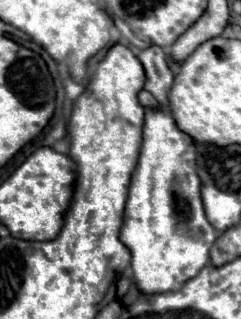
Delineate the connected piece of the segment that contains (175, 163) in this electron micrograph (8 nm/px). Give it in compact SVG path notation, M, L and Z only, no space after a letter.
M144 108L144 142L138 166L132 174L130 194L120 230L122 244L132 254L132 278L142 294L180 290L210 260L208 252L218 232L204 216L196 174L196 144L180 132L172 114L164 108Z

